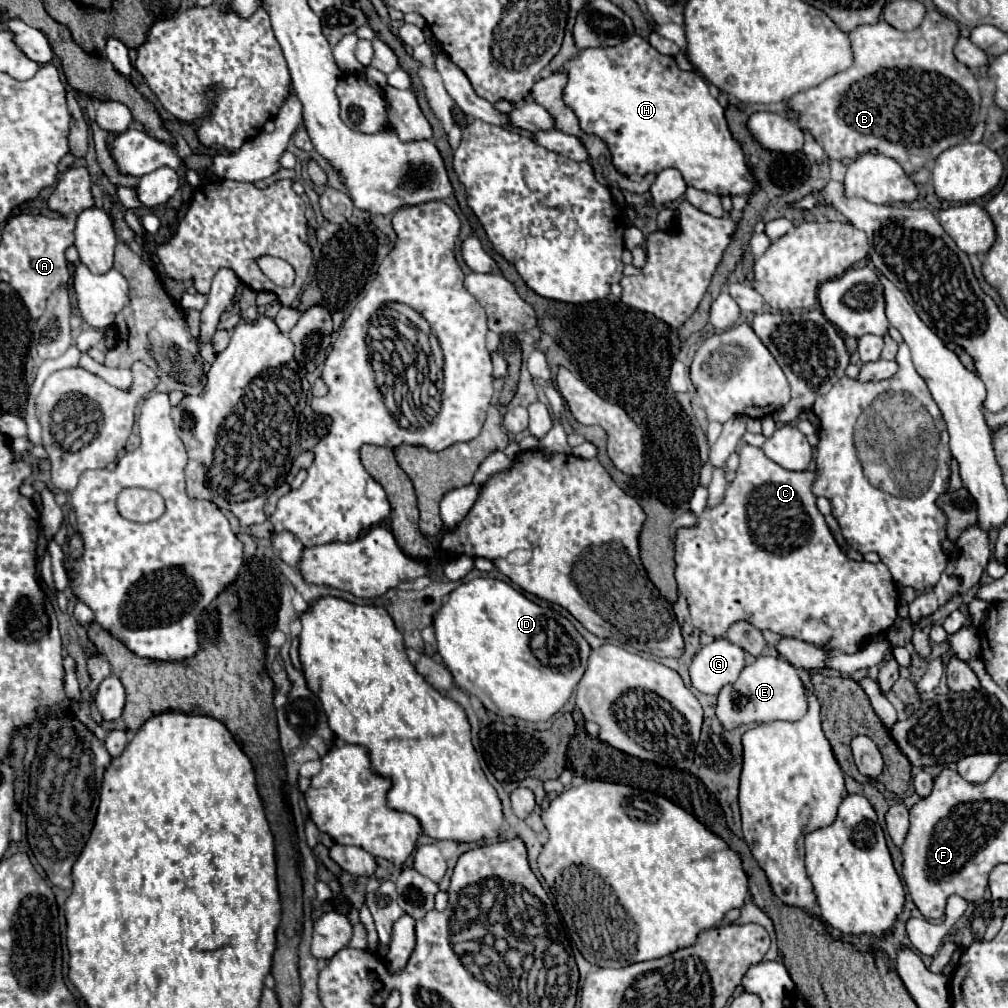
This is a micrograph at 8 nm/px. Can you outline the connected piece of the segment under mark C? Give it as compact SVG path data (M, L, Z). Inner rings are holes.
M743 445L739 449L739 467L735 471L735 479L731 483L727 483L727 491L725 497L719 505L715 507L705 507L705 511L697 517L697 525L693 525L691 529L679 529L677 531L677 539L675 539L675 577L677 577L677 585L679 591L685 595L687 603L689 603L689 611L691 611L691 621L693 625L711 635L711 637L723 637L727 633L727 629L737 623L737 621L747 621L757 629L769 629L773 633L779 633L781 637L795 637L807 643L815 643L815 645L823 645L829 647L833 651L843 651L843 653L857 653L861 643L867 641L869 637L879 635L881 631L887 631L895 617L897 617L897 605L899 605L899 591L895 589L893 577L889 573L889 569L883 563L857 563L853 559L849 559L837 545L833 533L829 531L825 517L819 513L815 501L817 497L813 495L811 487L815 483L815 477L819 475L817 469L805 469L805 471L789 471L783 469L781 465L777 465L775 461L771 461L763 449L759 447L751 447L751 445Z

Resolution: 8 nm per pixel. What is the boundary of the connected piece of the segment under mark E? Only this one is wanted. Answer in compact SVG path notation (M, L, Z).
M759 657L741 671L741 677L733 685L725 685L725 689L717 695L717 717L725 729L733 729L743 723L767 723L777 719L797 721L805 713L805 685L797 669L783 657Z

